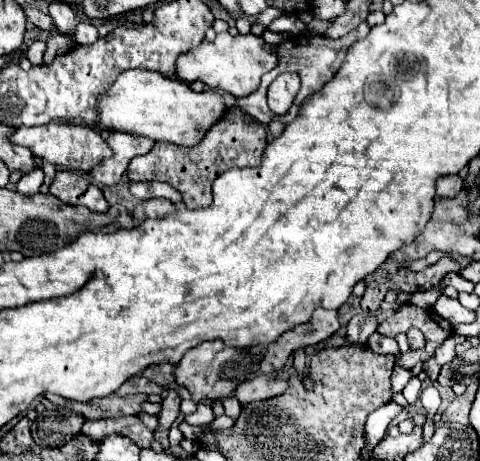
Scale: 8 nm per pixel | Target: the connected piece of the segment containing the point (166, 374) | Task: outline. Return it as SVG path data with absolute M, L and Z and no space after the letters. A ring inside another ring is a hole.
M158 364L156 368L146 368L142 376L146 376L152 382L156 382L158 386L162 386L166 382L174 382L172 380L172 368L176 368L176 366L172 366L172 364Z

